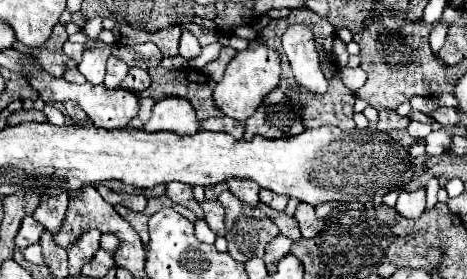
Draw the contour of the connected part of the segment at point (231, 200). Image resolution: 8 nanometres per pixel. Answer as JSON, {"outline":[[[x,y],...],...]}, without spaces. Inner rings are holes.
{"outline":[[[223,192],[219,196],[219,202],[225,206],[225,212],[227,212],[227,218],[225,218],[227,234],[225,234],[225,238],[229,242],[229,254],[239,262],[247,262],[253,256],[261,258],[265,246],[279,234],[279,228],[269,218],[255,218],[255,208],[243,204],[231,192]]]}

